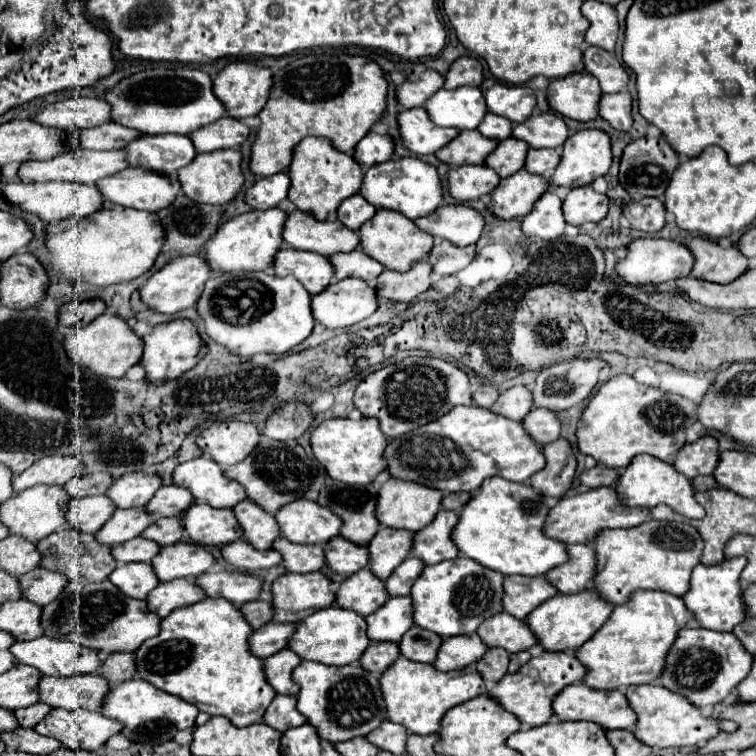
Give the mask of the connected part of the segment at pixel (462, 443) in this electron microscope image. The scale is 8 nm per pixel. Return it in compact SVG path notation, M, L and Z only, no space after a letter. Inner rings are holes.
M460 406L452 408L452 412L446 412L440 416L440 420L424 424L424 428L416 428L416 432L406 432L404 436L398 436L396 440L388 440L390 444L384 450L384 458L388 462L388 472L394 478L424 484L428 488L436 488L442 492L474 492L480 488L484 478L500 476L510 482L522 482L526 484L534 472L544 468L544 456L538 444L524 432L520 422L508 420L504 416L498 416L486 408L480 406Z

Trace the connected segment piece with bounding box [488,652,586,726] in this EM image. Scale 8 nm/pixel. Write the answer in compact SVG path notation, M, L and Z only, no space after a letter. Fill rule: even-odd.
M544 652L542 656L532 658L524 666L520 666L518 672L504 674L504 678L496 682L496 686L488 692L488 696L496 698L496 702L502 704L504 710L518 716L518 720L524 726L540 726L540 724L546 724L554 714L552 712L554 696L568 684L580 682L584 674L586 674L586 668L572 652Z

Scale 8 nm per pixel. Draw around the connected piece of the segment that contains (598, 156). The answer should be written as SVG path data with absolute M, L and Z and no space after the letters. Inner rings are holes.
M580 130L564 144L562 160L550 178L554 186L588 186L612 164L610 136L602 130Z

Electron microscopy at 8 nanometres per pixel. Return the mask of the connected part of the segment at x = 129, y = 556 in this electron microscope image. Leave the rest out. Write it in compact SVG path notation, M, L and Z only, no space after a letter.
M138 536L136 540L128 540L124 544L112 546L112 556L116 562L124 562L124 564L128 564L128 562L150 562L158 550L160 550L160 546L156 542Z

